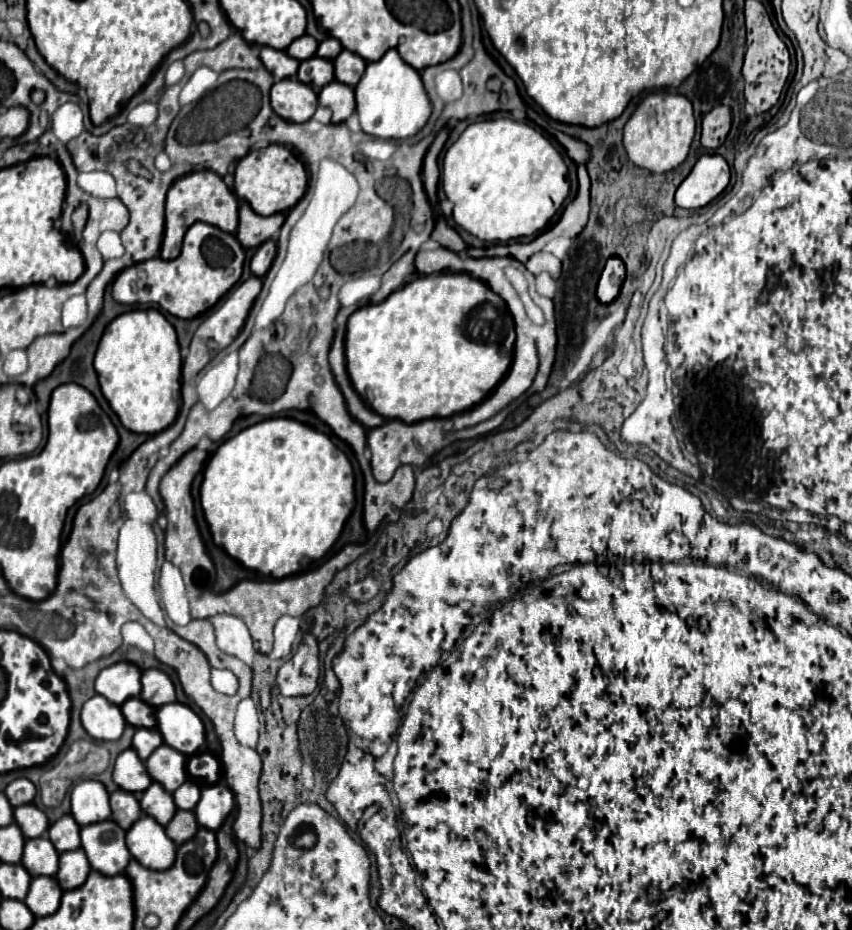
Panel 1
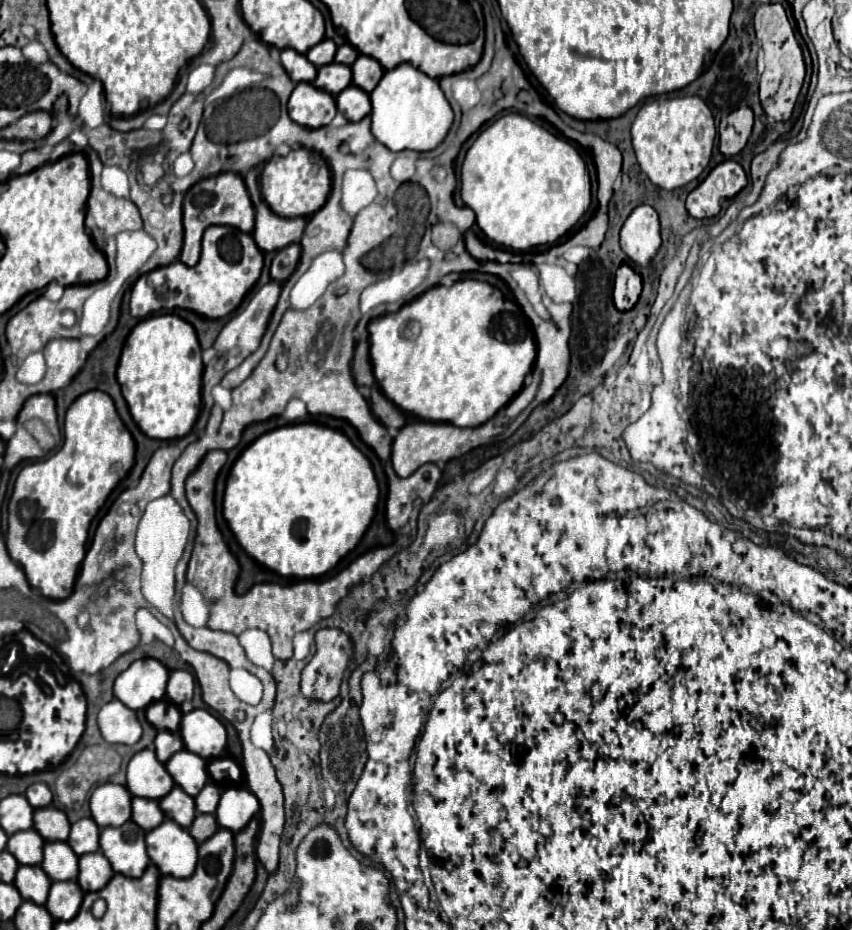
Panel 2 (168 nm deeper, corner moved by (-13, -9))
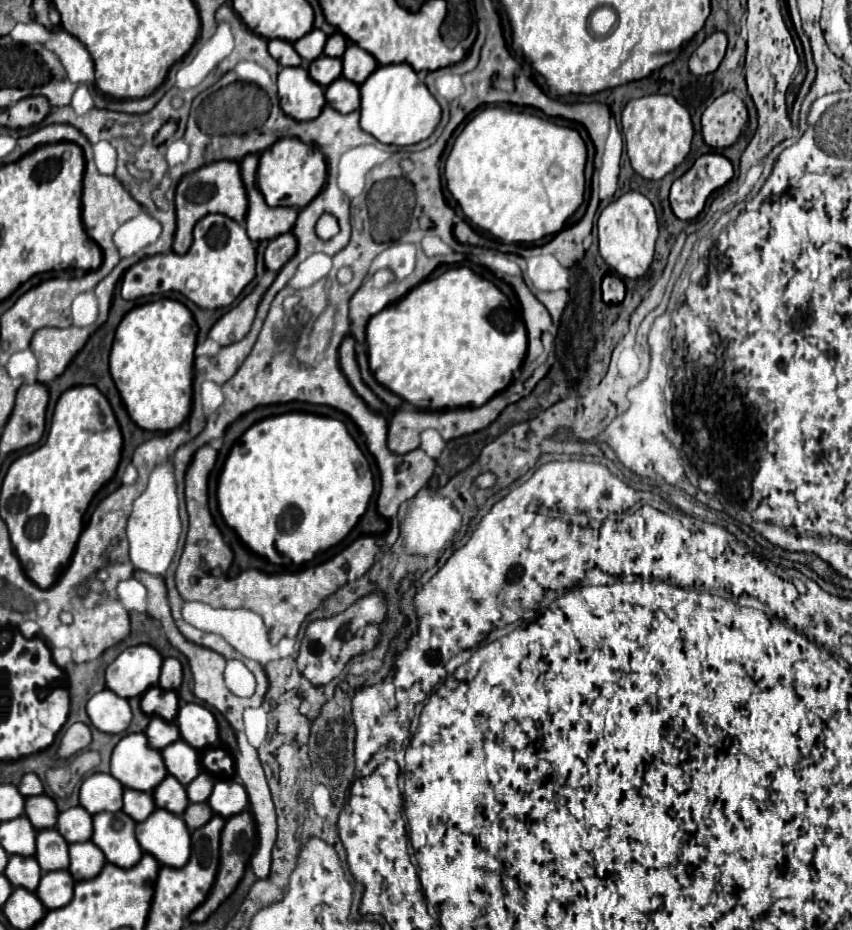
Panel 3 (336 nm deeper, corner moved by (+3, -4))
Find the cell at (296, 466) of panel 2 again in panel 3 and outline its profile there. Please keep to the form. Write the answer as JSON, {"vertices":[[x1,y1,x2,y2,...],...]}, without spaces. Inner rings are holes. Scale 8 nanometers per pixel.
{"vertices":[[286,413,286,415,276,415,276,417,268,417,268,419,262,419,258,423,254,423,242,437,240,441,232,447,226,463,224,463,224,469,218,477,218,491,216,491,216,497,218,497,218,509,226,521,228,527,232,527,240,539,260,557,266,557,270,563,274,565,284,565,284,567,300,567,302,563,310,561,316,553,322,553,330,547,334,547,336,543,340,543,348,533,350,529,358,523,358,519,364,515,366,507,368,507,368,501,374,493,374,479,372,479,372,473,370,473,370,467,368,467,368,461,366,457,362,455,362,451,358,449,358,445,354,443,354,439,348,435,346,431,346,425,338,419,330,419,330,417,318,417,318,415,310,415,310,413]]}

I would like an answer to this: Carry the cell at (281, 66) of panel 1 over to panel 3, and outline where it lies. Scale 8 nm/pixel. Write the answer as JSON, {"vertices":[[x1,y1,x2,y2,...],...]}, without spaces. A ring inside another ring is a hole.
{"vertices":[[272,39,272,41,268,41,268,51,282,67,300,67,302,65,302,57,294,51,294,45,288,41]]}

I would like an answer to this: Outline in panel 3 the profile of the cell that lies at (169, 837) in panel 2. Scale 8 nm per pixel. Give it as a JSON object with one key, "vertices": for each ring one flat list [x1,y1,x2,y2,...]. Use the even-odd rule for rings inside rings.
{"vertices":[[156,809,146,821,136,825,136,839,144,853,150,853,160,865,184,867,190,857,190,833,182,817,172,817]]}

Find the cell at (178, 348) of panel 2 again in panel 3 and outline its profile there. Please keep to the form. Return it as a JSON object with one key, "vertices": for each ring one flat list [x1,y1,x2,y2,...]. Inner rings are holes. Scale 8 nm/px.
{"vertices":[[158,299,134,307,118,325,110,351,110,373,130,419,146,431,172,431,182,425,192,405,192,365,196,323,186,305]]}

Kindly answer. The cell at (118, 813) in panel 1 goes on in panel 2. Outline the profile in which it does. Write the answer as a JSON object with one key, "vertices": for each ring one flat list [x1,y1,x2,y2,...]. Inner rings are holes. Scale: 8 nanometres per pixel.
{"vertices":[[132,798,132,820,140,828,152,830,152,828,160,826,160,822,164,818,166,816,160,810,160,804,156,800,150,800,150,798]]}

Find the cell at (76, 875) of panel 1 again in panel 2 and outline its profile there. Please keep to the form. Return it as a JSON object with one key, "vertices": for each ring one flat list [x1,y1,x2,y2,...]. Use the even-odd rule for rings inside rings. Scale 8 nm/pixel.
{"vertices":[[102,852,84,854,84,858,80,858,78,884,82,886,84,892,102,890,112,876,114,876,114,870]]}

